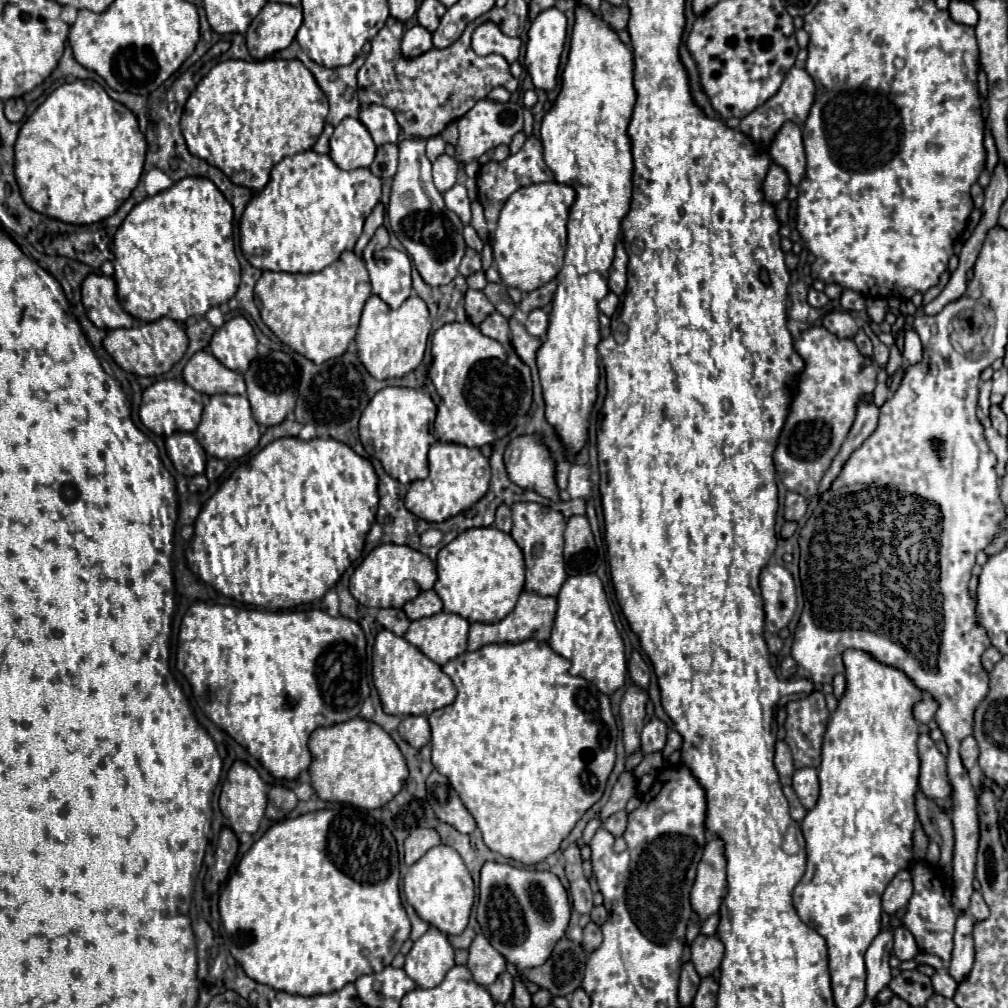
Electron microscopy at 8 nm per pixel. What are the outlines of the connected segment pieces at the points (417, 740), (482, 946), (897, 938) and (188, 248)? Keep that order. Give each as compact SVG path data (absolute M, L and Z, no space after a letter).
M408 715L402 719L398 733L412 747L424 747L430 741L430 725L424 715Z
M480 933L474 937L468 955L468 969L474 975L474 981L488 987L496 981L496 977L506 969L504 957L488 943L488 939Z
M898 927L894 931L894 955L900 961L910 961L916 957L916 953L918 953L918 947L912 933L906 927Z
M184 177L170 189L138 203L122 221L114 235L114 279L118 299L126 313L146 323L160 317L186 321L194 315L206 315L210 307L222 305L234 297L240 285L241 266L234 253L232 239L232 205L204 177Z

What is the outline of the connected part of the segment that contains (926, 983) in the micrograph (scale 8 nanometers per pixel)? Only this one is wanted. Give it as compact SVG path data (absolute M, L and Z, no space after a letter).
M902 971L890 981L890 989L912 1007L924 1007L934 993L930 977L918 971Z

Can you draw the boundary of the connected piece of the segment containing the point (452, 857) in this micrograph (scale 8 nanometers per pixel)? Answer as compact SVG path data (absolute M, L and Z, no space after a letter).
M436 845L408 869L404 877L404 895L422 921L438 927L446 935L460 935L468 925L474 905L474 881L456 849L450 845Z

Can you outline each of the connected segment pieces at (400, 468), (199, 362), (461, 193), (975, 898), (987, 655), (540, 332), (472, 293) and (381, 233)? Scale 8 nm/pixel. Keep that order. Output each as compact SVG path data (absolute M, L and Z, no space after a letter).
M384 387L372 397L360 417L360 441L368 455L380 459L390 477L408 485L416 479L428 477L428 449L436 441L430 433L434 417L436 405L424 389Z
M204 349L190 357L182 375L192 389L206 395L216 395L216 393L244 395L246 393L242 373L236 373L220 365L220 361L216 361L216 357L212 357L212 353Z
M456 183L444 193L444 201L448 209L452 209L462 223L470 223L470 201L466 195L466 187L462 183Z
M974 891L974 895L972 895L968 913L970 913L976 921L982 921L982 919L988 917L988 907L986 907L986 903L984 903L984 899L982 899L982 895L980 895L978 891Z
M991 646L983 653L982 664L984 665L986 671L989 672L992 670L992 667L1000 661L1000 659L1002 659L1002 654Z
M534 309L526 319L526 329L534 337L544 337L548 331L548 315L542 309Z
M476 289L466 291L466 315L474 325L480 325L492 311L494 311L494 305L486 299L482 291L476 291Z
M382 225L382 227L378 227L378 231L374 233L374 237L372 237L372 241L370 241L370 245L372 245L372 249L384 249L384 247L388 247L388 231L386 231L386 227Z

